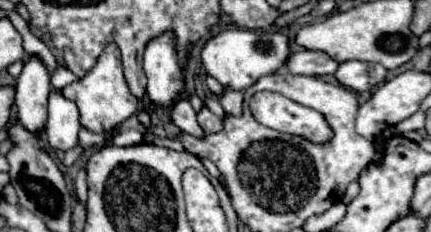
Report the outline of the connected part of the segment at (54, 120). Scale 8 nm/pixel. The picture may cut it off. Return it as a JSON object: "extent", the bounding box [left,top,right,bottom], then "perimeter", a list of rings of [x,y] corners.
{"extent":[46,91,80,151],"perimeter":[[[60,91],[50,93],[46,135],[54,149],[68,151],[78,143],[80,113],[74,101],[66,99]]]}

